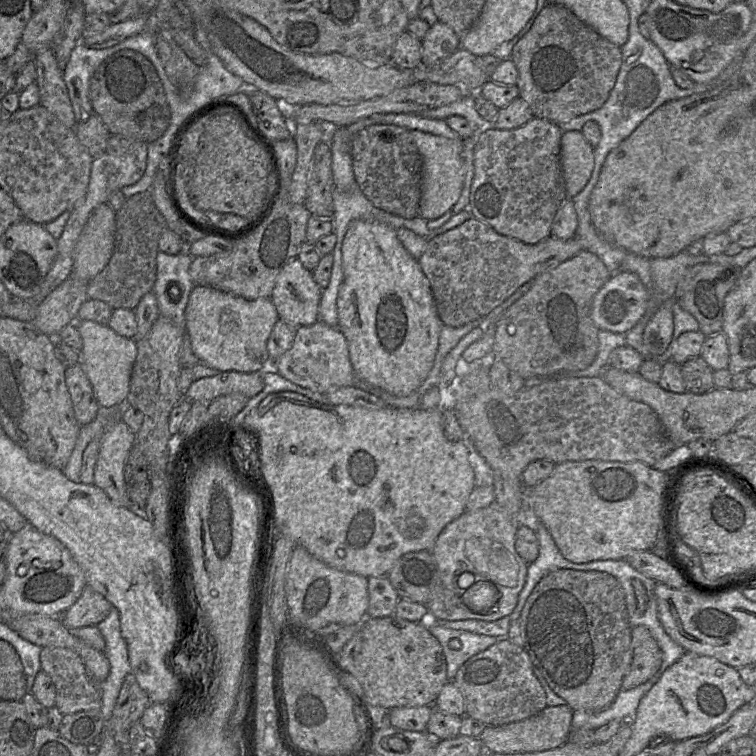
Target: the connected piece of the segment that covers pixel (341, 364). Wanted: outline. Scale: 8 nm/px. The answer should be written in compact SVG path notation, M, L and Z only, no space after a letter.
M320 319L312 325L297 327L291 347L273 362L282 377L314 392L326 393L332 387L356 387L356 375L350 362L348 344L344 335L337 327L331 327Z

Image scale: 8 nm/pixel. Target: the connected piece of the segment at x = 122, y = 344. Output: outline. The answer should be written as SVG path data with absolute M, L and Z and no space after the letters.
M76 320L74 324L82 337L80 351L82 365L100 407L112 407L126 403L130 377L137 356L136 340L118 335L108 325L94 321Z

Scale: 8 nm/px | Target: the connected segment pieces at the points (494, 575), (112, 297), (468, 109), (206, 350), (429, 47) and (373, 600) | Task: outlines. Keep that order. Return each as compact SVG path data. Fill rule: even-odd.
M492 501L485 508L465 511L444 527L431 550L436 561L436 572L427 607L436 619L496 621L513 612L518 595L526 582L528 570L528 563L515 549L515 537L520 525L521 509L518 516L512 516L496 501ZM464 572L474 575L473 583L467 589L479 582L496 587L498 600L488 613L477 614L463 602L462 596L467 589L459 587L458 581Z
M149 190L127 198L116 212L115 220L112 256L107 265L88 283L87 296L88 299L105 302L113 310L117 308L135 310L141 298L153 289L156 280L158 242L167 226Z
M467 94L461 99L423 113L412 113L422 115L429 119L445 120L450 116L460 116L473 124L478 131L487 130L493 127L493 123L486 121L480 116L475 108L473 94Z
M195 285L184 315L192 351L205 365L220 372L248 373L260 372L270 364L267 340L279 320L270 298L247 300L209 286Z
M437 21L422 39L421 66L439 65L460 48L460 38L448 25Z
M388 576L369 577L368 596L367 616L371 618L393 615L400 599Z

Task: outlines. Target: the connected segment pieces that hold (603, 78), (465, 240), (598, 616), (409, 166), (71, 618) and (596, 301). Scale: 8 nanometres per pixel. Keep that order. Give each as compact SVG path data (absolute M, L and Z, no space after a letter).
M547 4L530 30L516 43L511 58L518 71L519 97L530 106L535 118L560 125L600 109L609 98L622 64L621 47L616 46L580 20L570 9Z
M472 217L429 238L418 263L429 280L442 325L460 327L486 318L522 285L583 250L582 243L575 236L566 240L549 236L538 243L527 244L501 235Z
M565 568L553 570L537 583L527 598L520 614L520 623L523 630L524 648L528 652L533 665L541 671L549 687L563 698L572 710L598 712L607 709L612 704L621 691L623 679L629 671L633 658L631 647L632 627L628 621L625 593L616 577L600 571L581 571Z
M375 124L359 131L351 142L354 179L376 207L404 219L419 216L422 157L409 130L392 124Z
M86 585L79 598L76 600L76 602L69 609L67 609L62 616L49 616L49 617L62 617L61 618L62 624L68 630L70 630L70 629L76 629L81 627L87 627L87 626L96 626L107 616L111 608L112 608L111 603L108 600L106 600L106 598L103 595L95 591L91 586Z
M619 270L595 294L591 306L591 317L600 330L625 335L646 313L650 300L651 289L644 285L636 274Z

